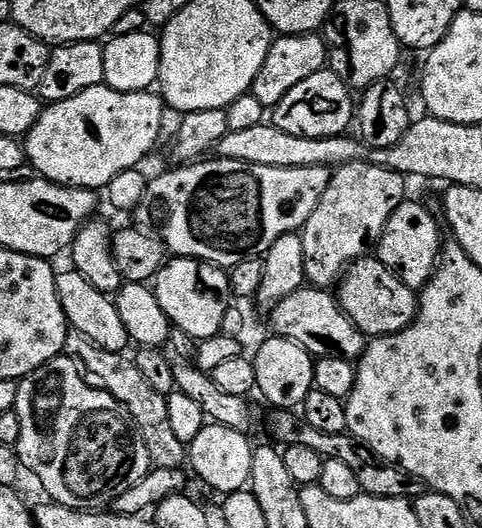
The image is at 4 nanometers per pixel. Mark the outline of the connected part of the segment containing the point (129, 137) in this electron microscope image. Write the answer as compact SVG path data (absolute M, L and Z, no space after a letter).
M95 85L74 99L53 101L40 110L40 117L23 138L24 155L29 166L37 169L39 176L56 185L70 185L74 189L103 190L105 185L127 169L137 168L140 160L151 151L160 137L164 125L166 106L155 92L123 93L114 91L109 85Z

